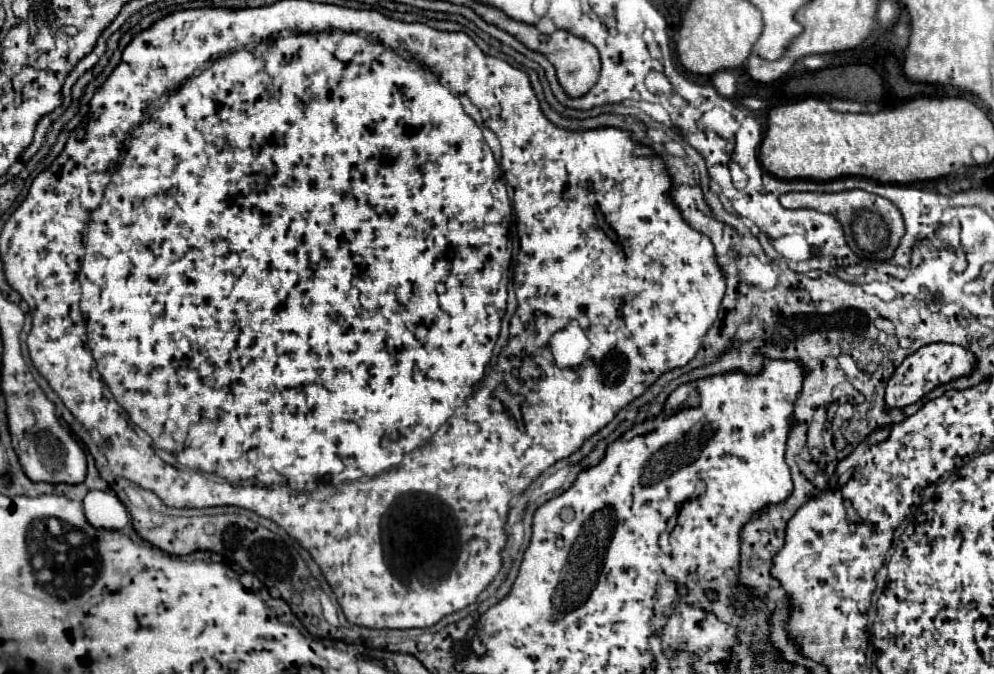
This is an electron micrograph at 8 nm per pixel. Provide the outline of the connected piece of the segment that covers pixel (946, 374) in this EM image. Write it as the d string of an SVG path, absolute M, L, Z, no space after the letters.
M949 343L925 345L919 351L911 353L895 369L895 373L891 375L891 379L887 383L887 397L885 397L885 401L887 401L889 407L905 407L905 405L911 405L917 399L921 399L923 395L927 395L929 391L933 391L937 385L949 383L949 381L959 379L963 375L969 375L973 369L975 369L975 357L965 347L949 345Z

